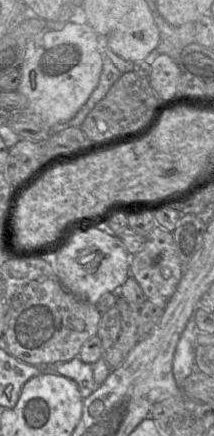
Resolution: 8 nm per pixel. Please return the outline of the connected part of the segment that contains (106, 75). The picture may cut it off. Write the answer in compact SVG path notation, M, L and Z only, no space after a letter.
M102 54L102 72L99 83L86 103L68 122L68 126L81 126L86 116L95 107L95 105L106 96L110 88L117 82L121 75L122 73L116 68L107 55Z

